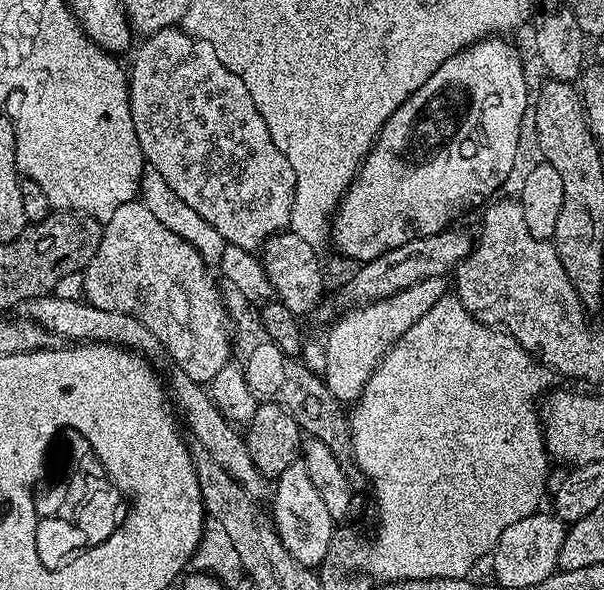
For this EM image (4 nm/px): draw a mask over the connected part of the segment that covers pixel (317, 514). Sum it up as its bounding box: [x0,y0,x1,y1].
[271,462,335,569]

